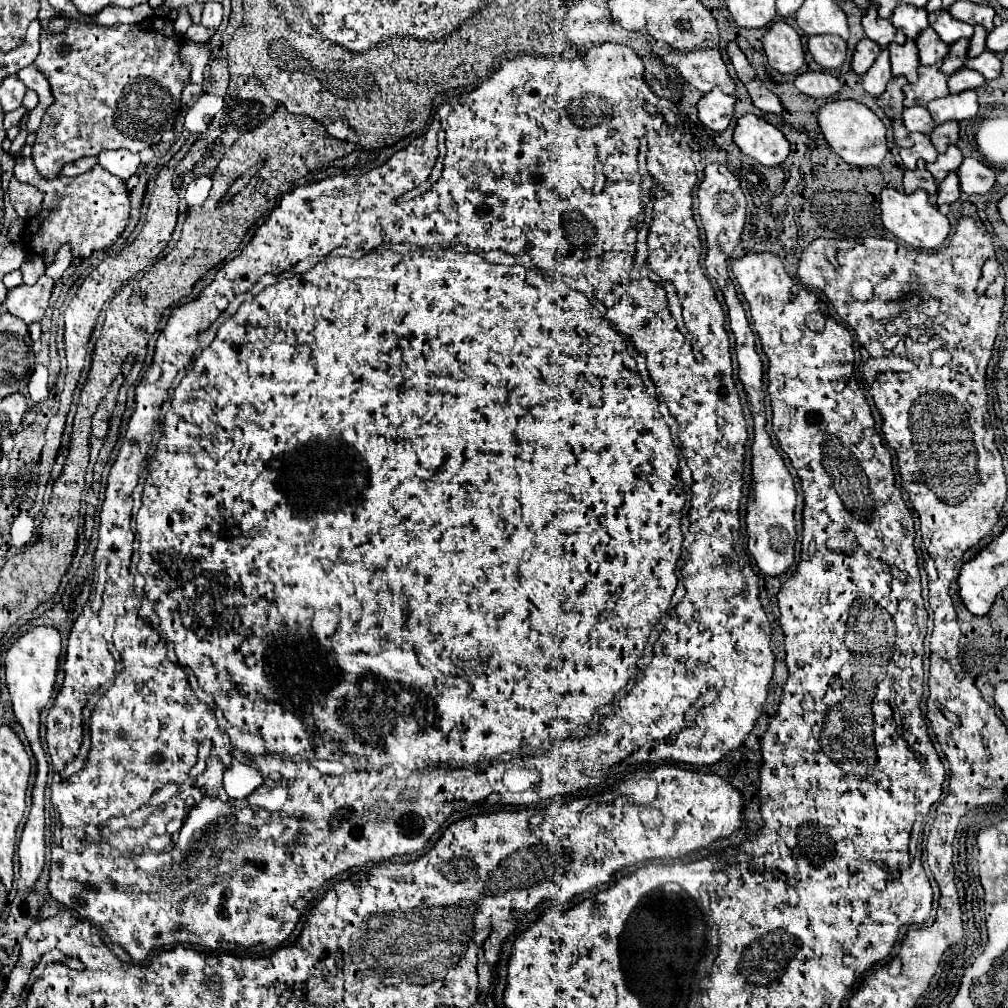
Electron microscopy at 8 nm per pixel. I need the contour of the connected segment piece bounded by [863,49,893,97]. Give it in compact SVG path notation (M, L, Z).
M885 49L885 51L881 51L881 55L873 63L873 67L863 75L863 89L869 95L879 97L885 91L891 77L893 77L893 73L889 69L889 51Z

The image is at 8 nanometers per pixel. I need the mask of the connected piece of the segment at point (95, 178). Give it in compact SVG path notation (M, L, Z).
M19 157L15 161L13 177L21 183L37 187L43 195L39 215L27 221L23 233L23 247L27 253L47 257L43 259L45 265L51 265L55 261L57 251L65 243L71 247L71 255L81 259L89 257L93 251L107 249L121 237L121 233L129 223L131 201L125 181L105 171L101 165L89 169L79 177L61 177L59 181L43 181L37 169L33 169L33 161L29 157Z

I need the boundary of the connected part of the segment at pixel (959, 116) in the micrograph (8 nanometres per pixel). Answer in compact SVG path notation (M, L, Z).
M963 91L957 95L947 95L935 101L929 101L927 105L933 121L945 123L945 121L963 121L963 119L971 119L977 115L979 105L977 105L977 93L975 91Z

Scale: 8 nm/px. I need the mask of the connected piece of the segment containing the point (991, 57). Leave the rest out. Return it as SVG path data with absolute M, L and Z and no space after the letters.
M989 51L981 53L975 59L967 59L965 61L965 67L979 71L985 79L995 79L1001 73L1001 61L997 59L995 53L989 53Z

